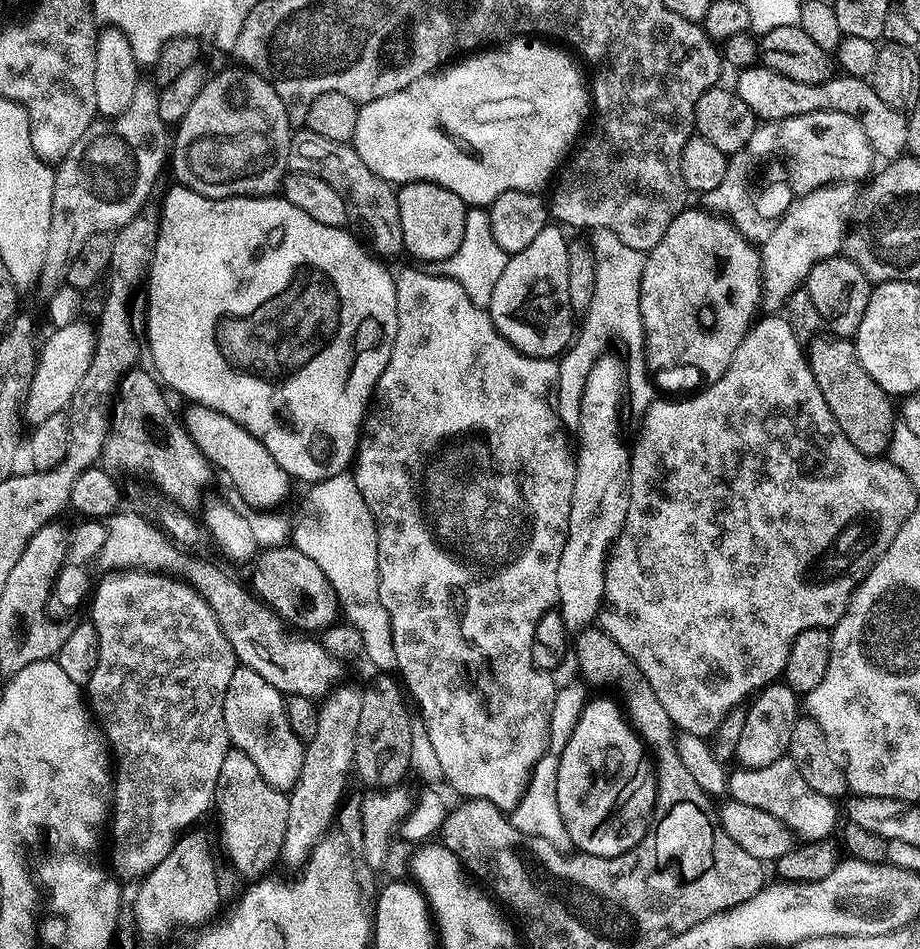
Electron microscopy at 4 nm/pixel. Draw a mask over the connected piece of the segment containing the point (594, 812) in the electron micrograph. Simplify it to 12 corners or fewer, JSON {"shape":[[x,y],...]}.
{"shape":[[589,699],[558,762],[573,845],[649,830],[656,769],[625,709]]}

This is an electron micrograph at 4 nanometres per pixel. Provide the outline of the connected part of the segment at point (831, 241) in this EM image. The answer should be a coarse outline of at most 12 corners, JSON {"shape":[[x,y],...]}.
{"shape":[[857,185],[798,196],[762,242],[762,304],[780,310],[837,255]]}

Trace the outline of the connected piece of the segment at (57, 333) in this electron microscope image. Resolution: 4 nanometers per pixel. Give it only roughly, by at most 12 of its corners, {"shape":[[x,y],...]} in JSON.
{"shape":[[91,323],[52,328],[22,401],[29,425],[64,412],[86,378]]}

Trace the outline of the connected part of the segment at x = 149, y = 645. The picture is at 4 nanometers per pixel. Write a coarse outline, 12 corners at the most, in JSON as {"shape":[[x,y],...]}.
{"shape":[[188,580],[95,585],[112,864],[213,807],[238,661]]}

